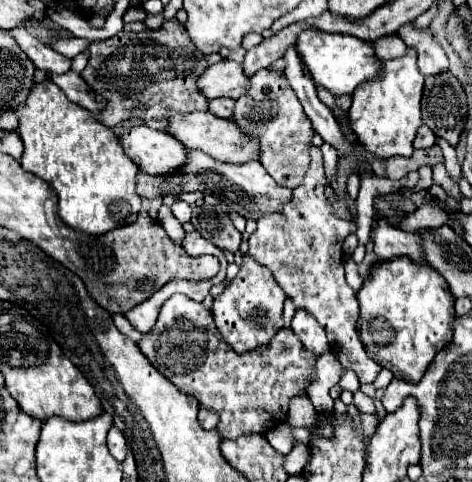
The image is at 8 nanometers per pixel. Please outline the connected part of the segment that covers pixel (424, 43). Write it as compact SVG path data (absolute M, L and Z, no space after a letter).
M406 24L398 30L398 36L418 52L418 68L424 76L436 76L448 72L448 58L442 46L432 38L428 30L418 30L412 24Z

